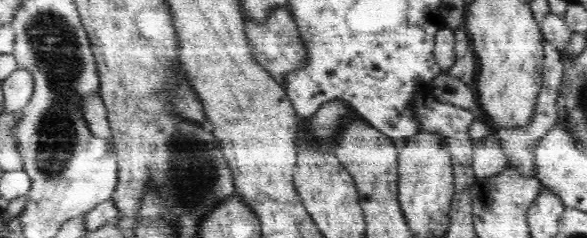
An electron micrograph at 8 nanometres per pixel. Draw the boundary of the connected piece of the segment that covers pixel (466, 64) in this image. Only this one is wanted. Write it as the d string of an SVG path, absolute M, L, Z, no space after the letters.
M464 23L456 31L453 31L456 61L446 72L450 76L462 80L466 85L474 89L474 79L476 79L475 50L470 45L470 39L468 39L468 35L462 27L464 27Z

